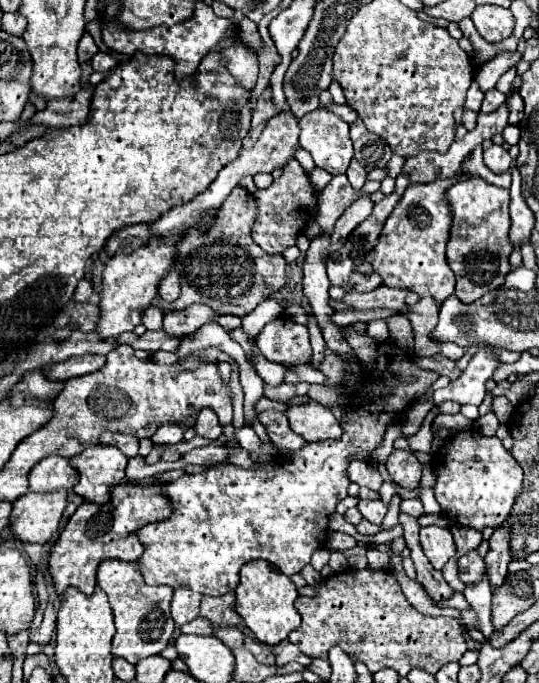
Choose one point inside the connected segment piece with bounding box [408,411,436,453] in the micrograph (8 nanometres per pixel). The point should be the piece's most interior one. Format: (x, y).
(420, 441)

